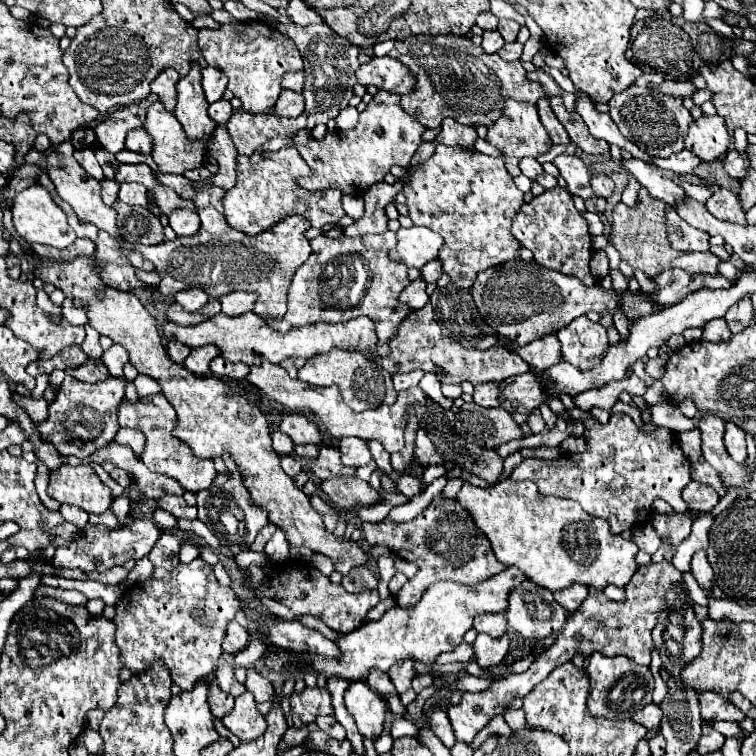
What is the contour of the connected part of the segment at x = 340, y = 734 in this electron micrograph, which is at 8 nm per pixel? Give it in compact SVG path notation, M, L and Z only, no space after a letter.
M318 716L316 718L316 724L322 732L326 732L330 738L336 738L336 740L344 740L346 738L346 730L338 724L338 720L334 716Z

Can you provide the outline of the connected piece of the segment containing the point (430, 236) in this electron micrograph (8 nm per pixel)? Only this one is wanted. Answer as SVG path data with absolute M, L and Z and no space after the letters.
M418 226L400 228L396 236L398 246L390 250L390 258L406 264L408 268L420 270L426 262L438 256L438 250L442 246L442 236L432 232L430 228L418 228Z

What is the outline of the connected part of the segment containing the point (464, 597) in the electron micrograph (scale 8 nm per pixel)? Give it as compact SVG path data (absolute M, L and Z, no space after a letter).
M510 566L480 584L456 584L448 580L438 582L430 586L430 590L418 604L410 608L392 606L380 620L366 622L358 630L344 634L336 642L342 650L342 658L318 658L318 654L298 654L298 660L308 664L308 668L316 672L334 674L346 678L348 682L366 682L368 670L380 668L386 672L400 660L418 660L422 664L432 664L440 654L454 650L462 642L464 634L472 628L472 620L480 612L504 612L510 586L514 586L514 582L522 582L522 578L526 576L518 568Z

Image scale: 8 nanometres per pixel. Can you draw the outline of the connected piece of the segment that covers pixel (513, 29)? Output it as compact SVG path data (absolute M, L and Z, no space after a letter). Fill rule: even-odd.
M500 20L498 22L498 32L502 34L502 38L506 42L514 42L518 30L520 30L520 24L516 20Z

